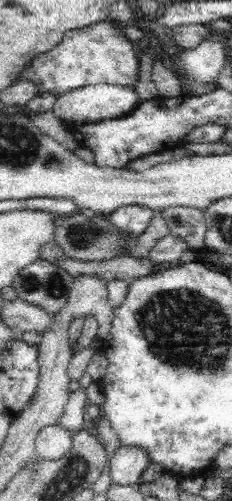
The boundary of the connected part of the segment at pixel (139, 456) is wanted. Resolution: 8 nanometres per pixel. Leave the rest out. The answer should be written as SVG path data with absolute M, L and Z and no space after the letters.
M120 446L107 461L110 479L115 485L139 484L140 476L152 461L140 448Z

